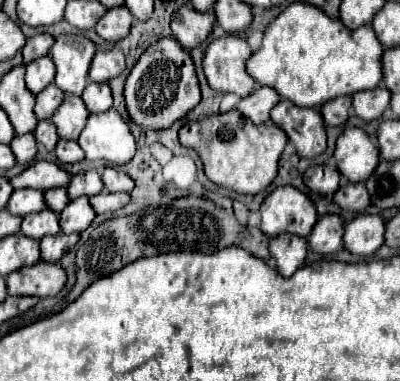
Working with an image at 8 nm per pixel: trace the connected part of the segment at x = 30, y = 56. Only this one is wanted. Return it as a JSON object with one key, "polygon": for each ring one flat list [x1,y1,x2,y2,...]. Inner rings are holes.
{"polygon":[[38,34,38,36,30,38,30,40,26,42,24,50,22,50,22,54,24,54,24,64,28,64,28,62,32,62,32,60,36,60,36,58,46,56,46,54,50,52,52,44,54,44,54,38,52,38,50,34]]}

